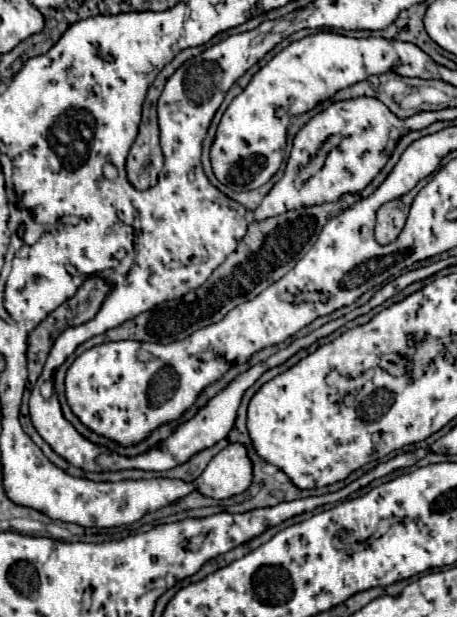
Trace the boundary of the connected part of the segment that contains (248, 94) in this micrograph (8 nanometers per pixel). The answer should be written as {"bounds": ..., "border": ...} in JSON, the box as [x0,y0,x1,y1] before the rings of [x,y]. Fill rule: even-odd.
{"bounds":[210,32,438,190],"border":[[[318,32],[318,34],[306,36],[306,38],[298,40],[298,42],[292,42],[288,48],[278,52],[268,62],[268,66],[260,68],[252,76],[250,84],[242,90],[242,94],[232,100],[232,104],[229,105],[224,116],[222,116],[218,132],[216,132],[216,140],[214,140],[212,150],[210,150],[210,160],[212,160],[212,168],[214,168],[216,178],[222,184],[230,186],[232,190],[254,190],[254,188],[266,184],[276,174],[276,170],[280,168],[280,164],[284,160],[287,128],[288,124],[290,124],[290,116],[288,114],[294,112],[294,100],[304,100],[304,102],[308,100],[308,104],[302,104],[302,110],[300,110],[300,112],[306,112],[306,110],[312,108],[310,100],[316,100],[316,104],[324,102],[330,96],[334,96],[338,90],[348,88],[348,86],[352,86],[356,82],[362,82],[368,76],[380,74],[380,72],[395,72],[400,74],[400,76],[412,78],[438,78],[438,66],[432,62],[432,58],[428,58],[418,46],[414,46],[410,42],[394,40],[394,44],[392,44],[386,38],[372,38],[370,36],[370,38],[357,39],[335,32]]]}

